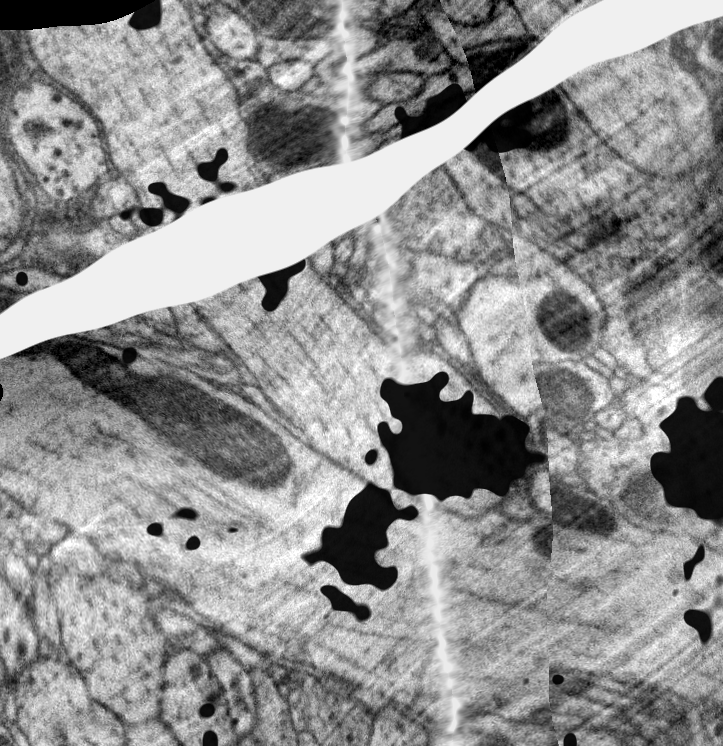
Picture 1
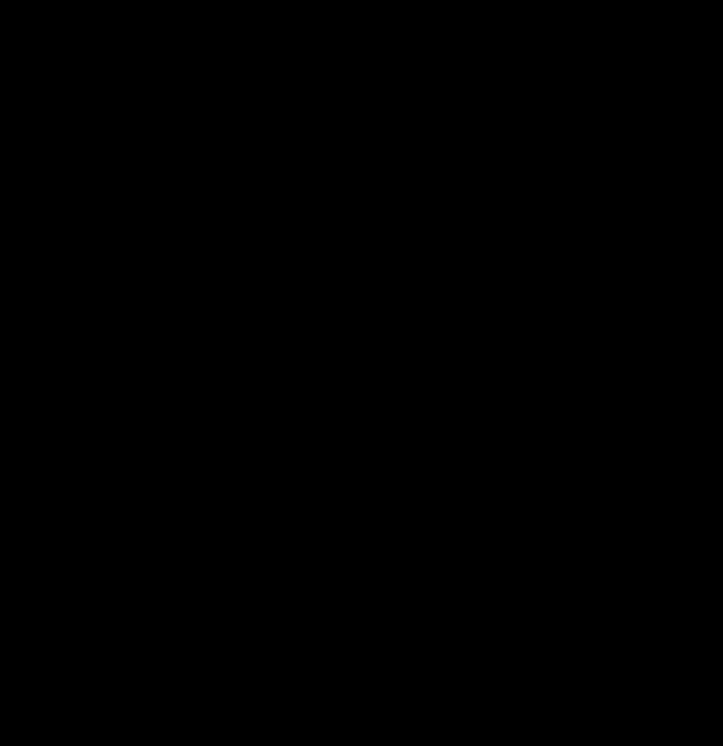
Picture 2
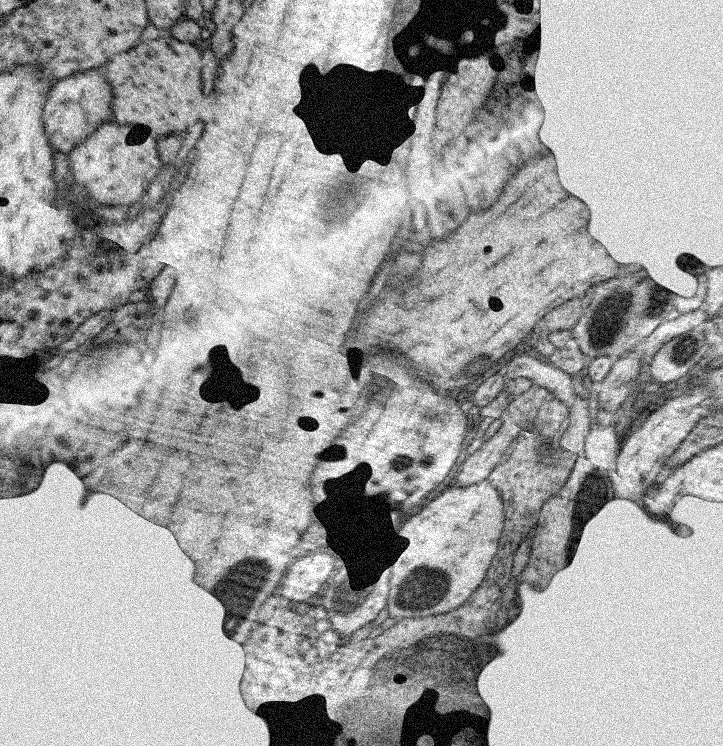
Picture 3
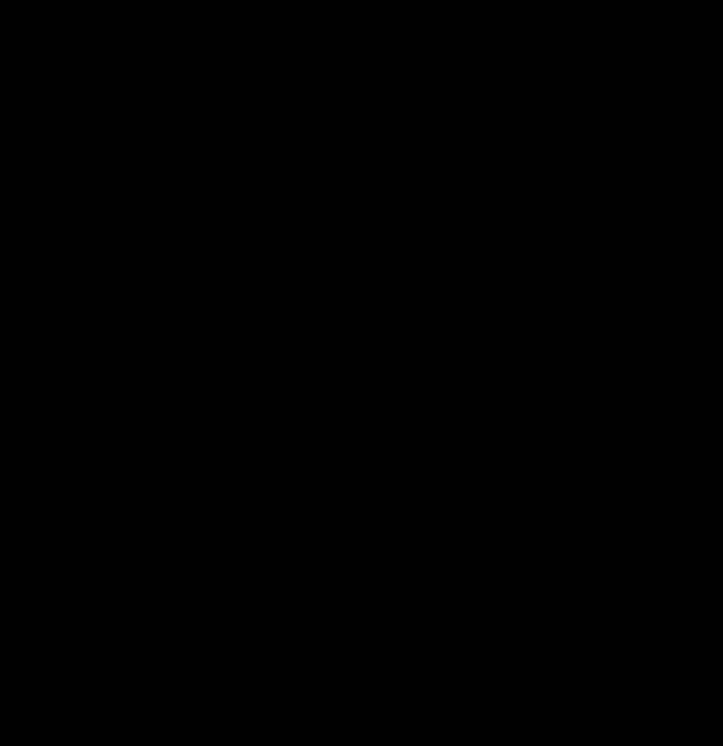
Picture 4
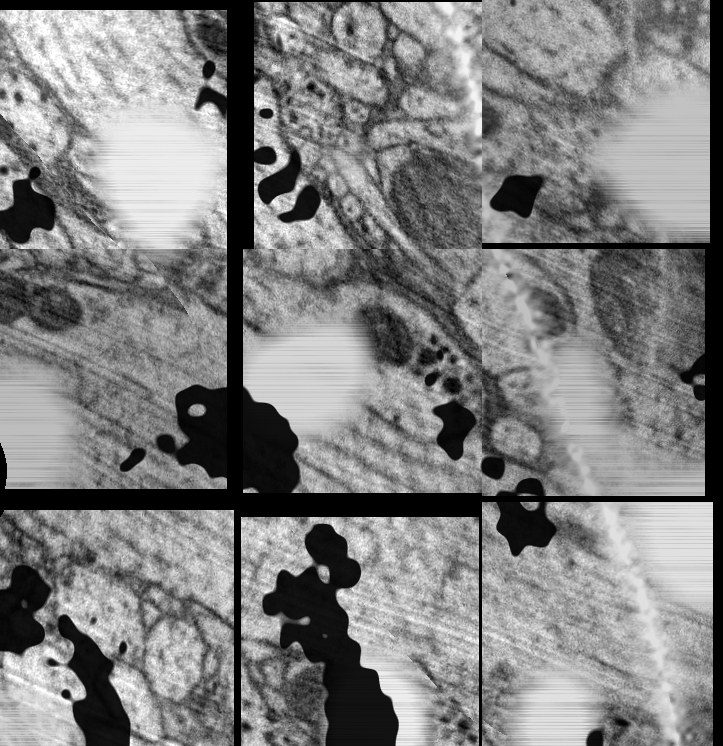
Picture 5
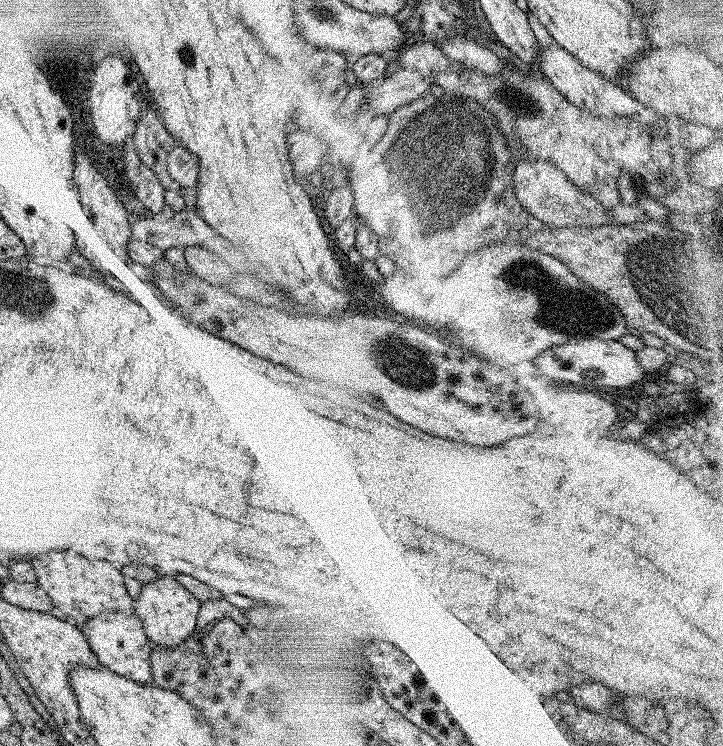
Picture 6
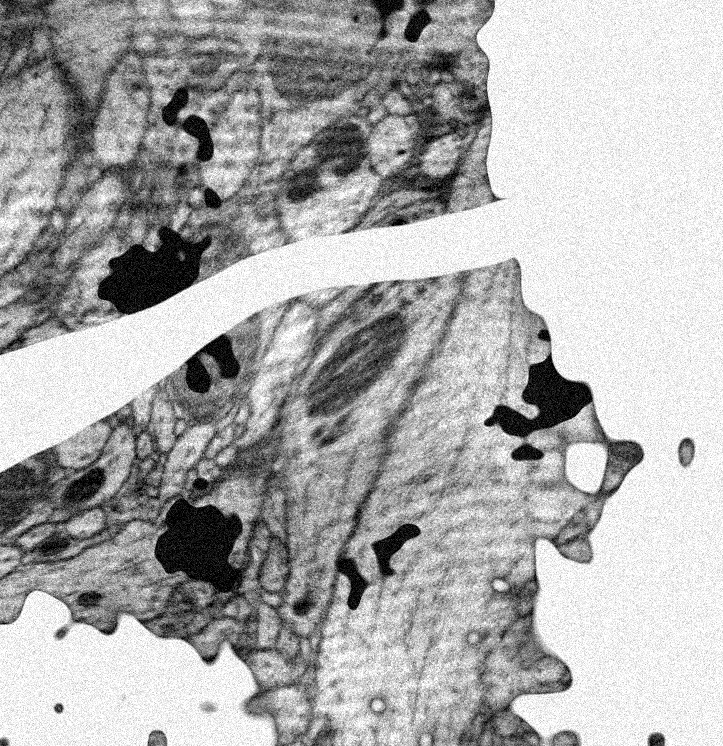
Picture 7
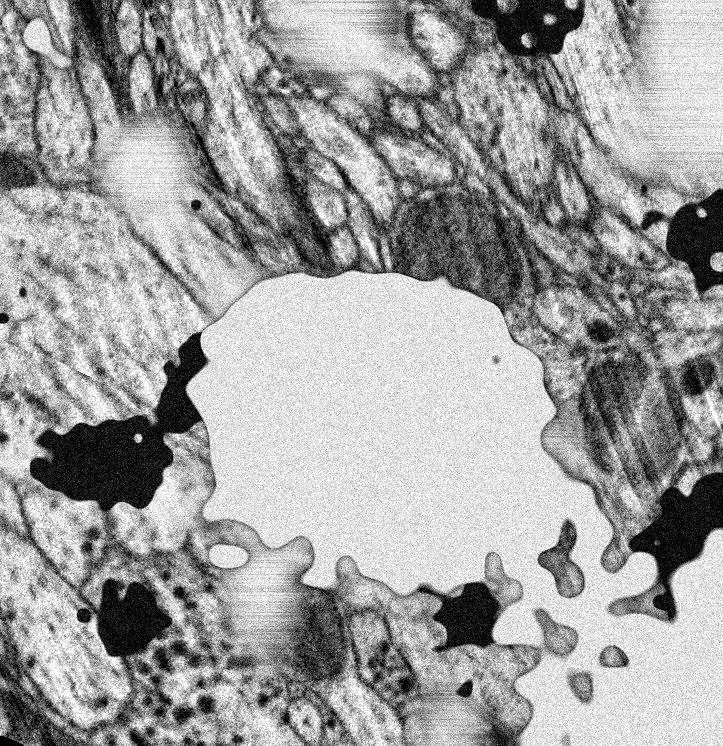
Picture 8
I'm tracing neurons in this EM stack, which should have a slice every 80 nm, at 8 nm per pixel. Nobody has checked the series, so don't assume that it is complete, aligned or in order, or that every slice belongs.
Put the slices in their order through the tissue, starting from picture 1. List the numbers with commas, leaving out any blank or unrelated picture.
1, 3, 5, 6, 7, 8

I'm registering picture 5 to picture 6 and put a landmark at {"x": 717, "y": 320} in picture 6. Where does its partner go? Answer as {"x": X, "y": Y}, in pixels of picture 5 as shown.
{"x": 664, "y": 335}

